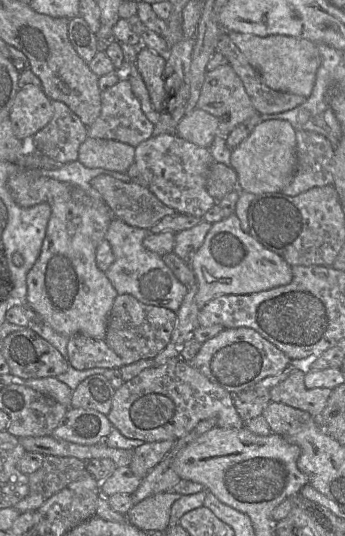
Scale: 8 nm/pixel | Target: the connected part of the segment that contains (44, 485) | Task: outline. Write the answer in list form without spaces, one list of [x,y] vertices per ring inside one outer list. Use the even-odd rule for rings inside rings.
[[[45,456],[42,466],[28,475],[29,493],[40,494],[47,500],[85,474],[86,464],[78,458]]]

